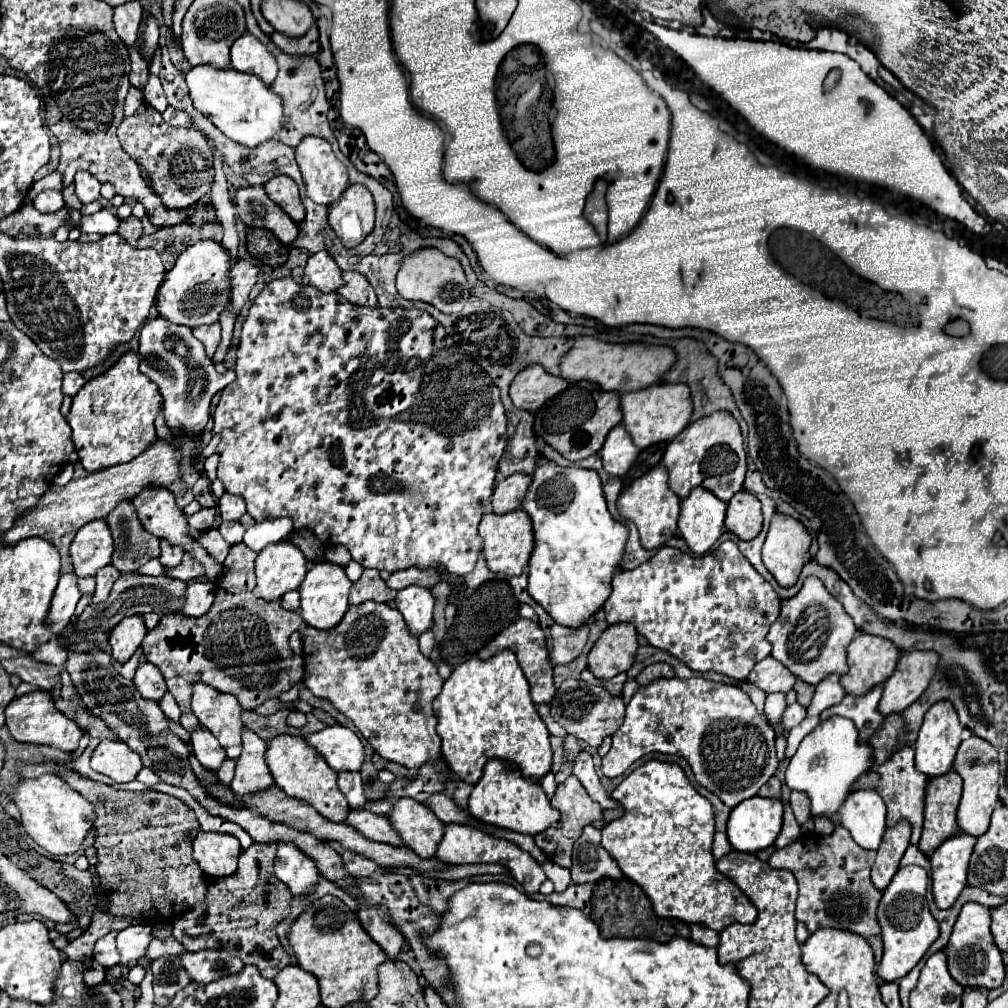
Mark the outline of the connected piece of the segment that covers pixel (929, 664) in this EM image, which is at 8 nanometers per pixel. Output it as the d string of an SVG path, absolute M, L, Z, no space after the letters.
M903 652L893 676L883 684L883 698L877 710L889 716L911 706L929 686L937 660L935 652Z

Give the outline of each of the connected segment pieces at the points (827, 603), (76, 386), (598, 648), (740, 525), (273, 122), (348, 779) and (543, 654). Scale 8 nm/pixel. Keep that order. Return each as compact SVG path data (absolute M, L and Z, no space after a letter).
M809 576L797 596L781 602L781 614L771 626L767 640L773 646L773 658L779 658L779 662L783 662L783 666L803 682L817 686L829 674L847 674L849 666L845 652L855 632L857 628L839 600L823 588L819 578Z
M71 372L71 374L65 374L65 378L63 378L63 388L61 388L61 390L63 390L65 396L71 396L71 398L73 398L73 396L83 388L83 384L85 384L85 378L83 378L81 374L73 374L73 372Z
M613 624L589 652L589 670L599 680L609 680L619 672L627 672L635 662L637 648L635 624Z
M741 490L729 500L725 528L739 540L753 540L761 532L761 522L761 502L753 494Z
M193 66L185 74L189 96L193 100L193 106L207 116L227 138L245 144L245 146L257 146L269 138L273 138L281 130L281 118L283 118L283 102L277 94L271 92L269 86L265 86L259 76L243 74L233 68L213 68L213 66Z
M339 772L339 790L345 794L349 800L349 806L353 810L365 806L365 794L363 794L363 784L361 784L361 774L359 772Z
M519 618L519 622L513 622L507 630L503 630L499 636L495 636L477 656L481 660L489 660L493 654L501 652L501 650L511 650L515 652L523 672L525 672L525 678L531 686L531 698L535 704L543 704L543 702L549 702L555 694L555 686L553 686L553 666L549 662L549 652L547 652L547 644L545 644L545 632L541 630L541 626L537 622L531 622L531 620L525 620L525 618Z

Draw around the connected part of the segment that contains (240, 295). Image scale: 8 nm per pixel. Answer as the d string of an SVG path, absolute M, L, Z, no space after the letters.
M237 260L237 264L231 270L233 278L233 290L231 290L231 300L233 300L233 312L239 312L241 306L245 304L251 288L257 282L259 268L253 262L247 260Z

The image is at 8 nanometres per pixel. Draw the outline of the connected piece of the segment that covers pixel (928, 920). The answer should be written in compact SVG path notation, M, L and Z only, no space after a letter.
M905 866L893 876L891 884L883 890L877 918L883 930L885 952L877 976L885 982L895 982L909 974L915 968L915 964L923 958L923 954L929 950L929 946L939 938L939 924L931 916L929 906L925 902L925 888L927 872L919 866Z

